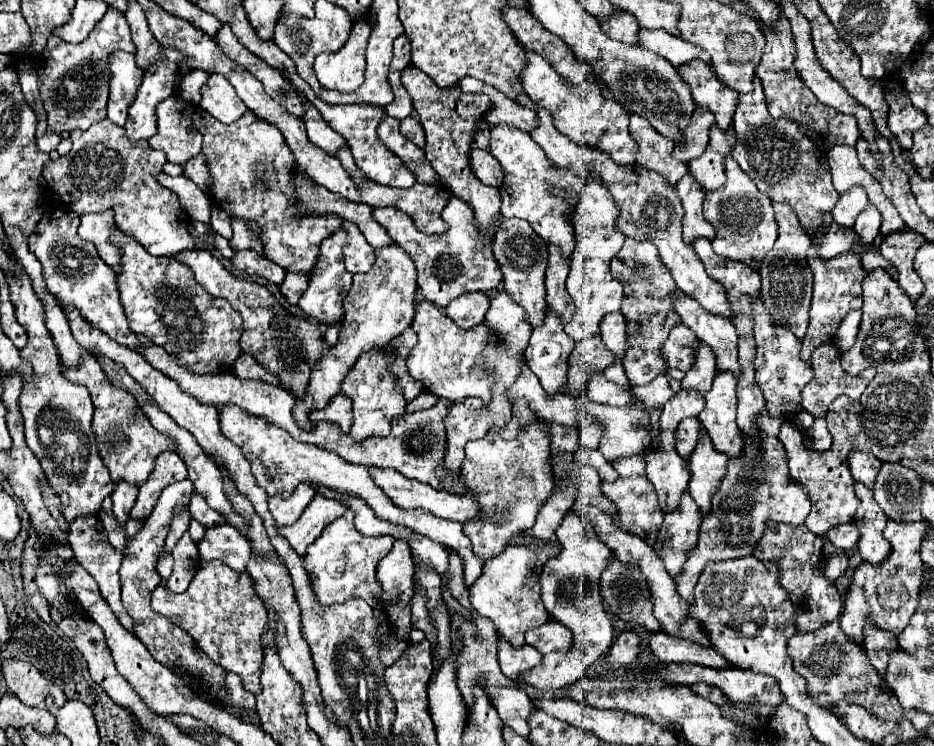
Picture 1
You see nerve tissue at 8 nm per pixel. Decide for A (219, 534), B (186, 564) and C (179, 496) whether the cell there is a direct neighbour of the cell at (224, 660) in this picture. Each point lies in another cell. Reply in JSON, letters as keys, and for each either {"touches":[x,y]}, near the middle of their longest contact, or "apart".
{"A":{"touches":[225,564]},"B":{"touches":[188,584]},"C":{"touches":[183,629]}}

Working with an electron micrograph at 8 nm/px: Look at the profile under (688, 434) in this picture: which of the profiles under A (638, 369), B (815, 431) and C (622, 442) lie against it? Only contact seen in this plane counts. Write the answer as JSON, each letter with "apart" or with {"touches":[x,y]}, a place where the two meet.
{"A":"apart","B":"apart","C":"apart"}

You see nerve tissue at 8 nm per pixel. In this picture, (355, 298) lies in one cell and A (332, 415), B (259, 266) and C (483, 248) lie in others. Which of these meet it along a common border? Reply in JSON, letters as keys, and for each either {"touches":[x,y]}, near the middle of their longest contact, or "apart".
{"A":{"touches":[328,400]},"B":"apart","C":{"touches":[413,260]}}

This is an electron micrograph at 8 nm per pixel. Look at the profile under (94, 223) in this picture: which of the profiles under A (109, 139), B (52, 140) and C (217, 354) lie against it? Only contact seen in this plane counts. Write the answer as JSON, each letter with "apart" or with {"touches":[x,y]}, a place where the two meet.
{"A":{"touches":[101,210]},"B":"apart","C":{"touches":[114,246]}}

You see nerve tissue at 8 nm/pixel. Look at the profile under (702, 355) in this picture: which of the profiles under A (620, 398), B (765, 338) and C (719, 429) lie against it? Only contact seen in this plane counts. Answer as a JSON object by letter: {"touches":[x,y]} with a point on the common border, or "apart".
{"A":"apart","B":"apart","C":{"touches":[711,383]}}

